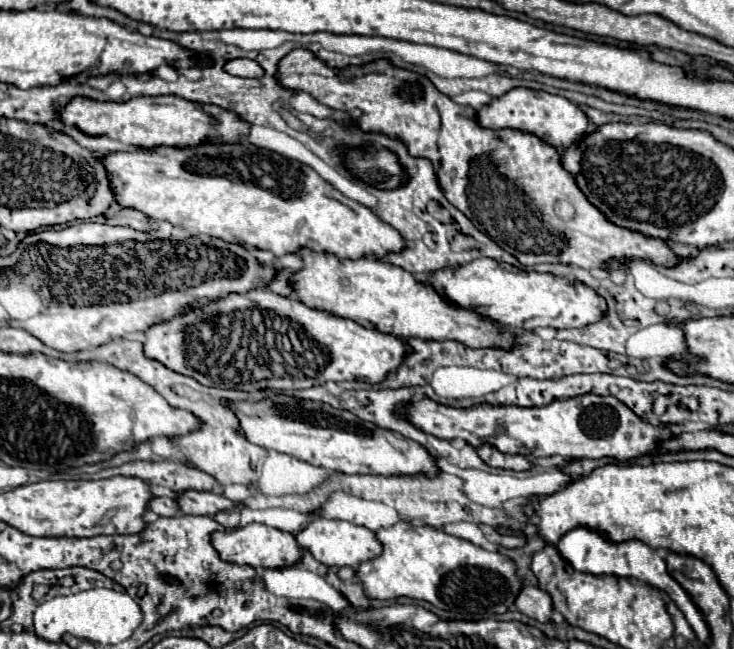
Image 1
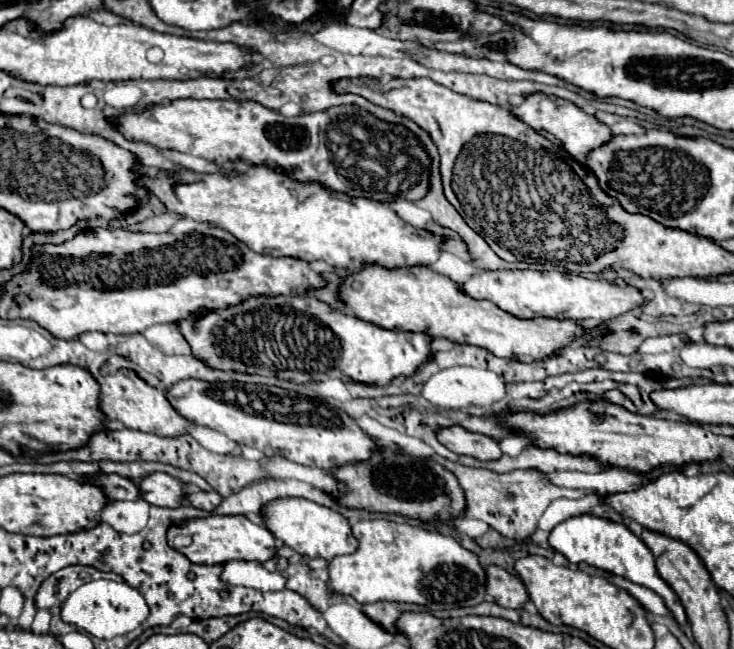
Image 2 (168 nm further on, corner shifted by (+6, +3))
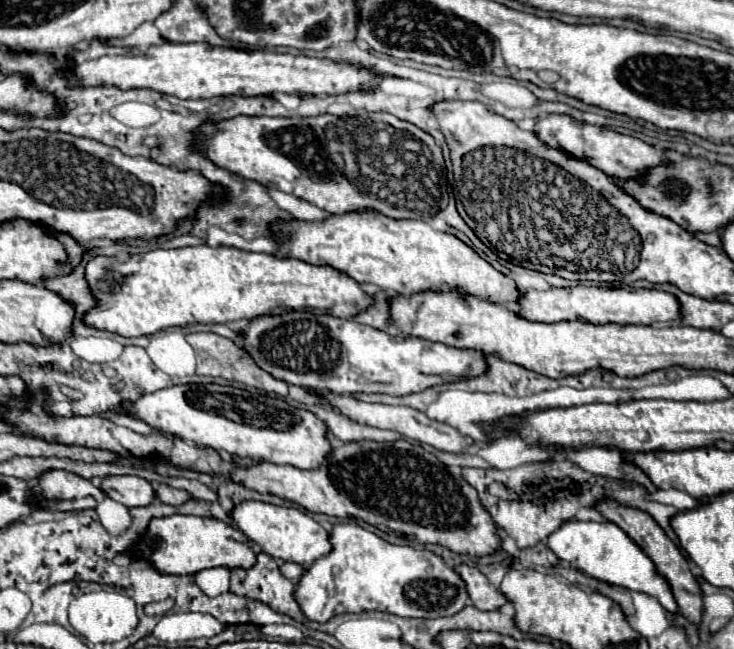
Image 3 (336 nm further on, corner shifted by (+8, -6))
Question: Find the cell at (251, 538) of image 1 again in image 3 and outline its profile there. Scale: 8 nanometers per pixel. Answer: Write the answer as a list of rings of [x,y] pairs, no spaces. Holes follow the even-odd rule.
[[[170,515],[152,519],[146,531],[132,543],[124,557],[144,559],[162,573],[162,575],[194,575],[198,569],[210,567],[242,567],[248,569],[254,565],[254,551],[250,549],[248,537],[212,517],[194,517],[194,515]]]

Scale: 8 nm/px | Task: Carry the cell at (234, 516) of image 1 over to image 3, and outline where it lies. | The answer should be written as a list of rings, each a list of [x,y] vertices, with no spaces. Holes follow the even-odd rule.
[[[160,483],[156,489],[154,489],[154,495],[156,499],[160,499],[162,503],[168,503],[168,505],[180,505],[184,501],[188,501],[188,493],[186,491],[180,491],[180,489],[174,489],[166,483]]]

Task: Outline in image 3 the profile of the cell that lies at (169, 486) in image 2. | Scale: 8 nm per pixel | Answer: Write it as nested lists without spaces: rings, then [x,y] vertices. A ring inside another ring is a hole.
[[[106,475],[100,481],[100,489],[106,497],[126,507],[142,507],[154,501],[154,487],[136,475]]]

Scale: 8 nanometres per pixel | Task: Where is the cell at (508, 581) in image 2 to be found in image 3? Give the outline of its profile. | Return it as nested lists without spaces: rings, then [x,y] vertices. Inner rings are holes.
[[[456,565],[454,571],[466,583],[466,591],[468,591],[468,597],[472,599],[474,607],[478,607],[482,611],[494,611],[506,603],[506,597],[502,597],[502,593],[494,585],[490,585],[486,575],[482,575],[476,567]]]

